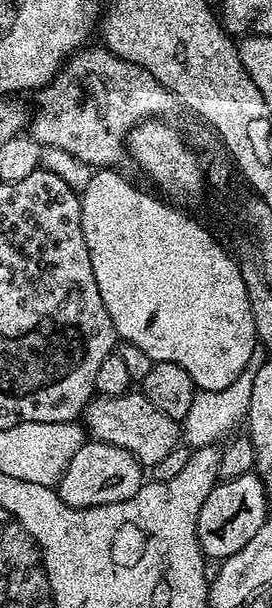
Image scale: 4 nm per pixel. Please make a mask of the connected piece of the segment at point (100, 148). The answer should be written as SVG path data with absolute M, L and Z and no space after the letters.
M98 46L95 52L79 50L67 59L58 73L44 87L37 89L38 109L33 110L28 125L28 134L43 148L55 148L72 154L72 158L80 158L80 162L89 164L91 169L114 168L124 160L126 137L141 120L162 118L172 105L171 93L167 92L144 66L136 66L136 62L128 62L116 54Z

